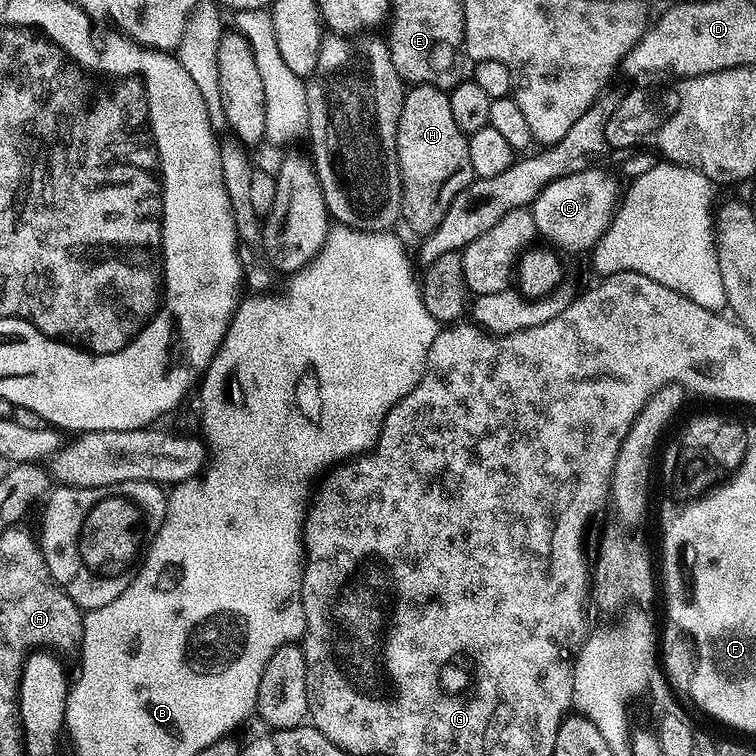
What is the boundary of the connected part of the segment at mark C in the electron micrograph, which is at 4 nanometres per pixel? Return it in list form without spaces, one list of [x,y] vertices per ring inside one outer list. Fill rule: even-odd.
[[[589,166],[581,172],[566,174],[550,182],[550,186],[546,186],[546,190],[542,190],[542,194],[538,194],[538,198],[530,205],[537,233],[550,240],[548,242],[557,249],[565,248],[568,252],[591,253],[602,238],[602,234],[610,226],[612,215],[616,212],[617,177],[613,176],[603,172],[600,166]]]

